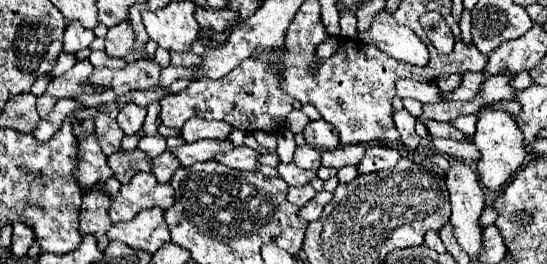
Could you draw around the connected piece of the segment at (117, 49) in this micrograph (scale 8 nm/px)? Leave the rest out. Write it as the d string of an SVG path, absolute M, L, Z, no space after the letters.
M123 23L123 25L115 25L109 29L107 37L105 37L105 53L107 57L125 57L135 43L135 33L131 23Z

